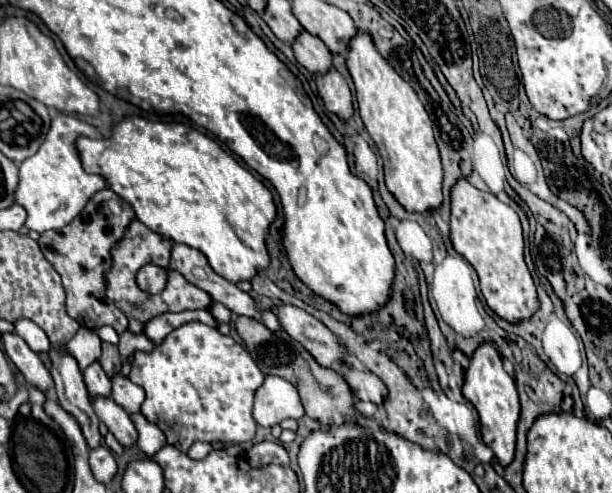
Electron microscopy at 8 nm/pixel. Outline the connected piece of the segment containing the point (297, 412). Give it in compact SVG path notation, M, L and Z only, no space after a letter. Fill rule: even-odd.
M266 377L254 397L254 419L262 427L274 427L282 419L302 419L304 409L298 391L282 377Z

